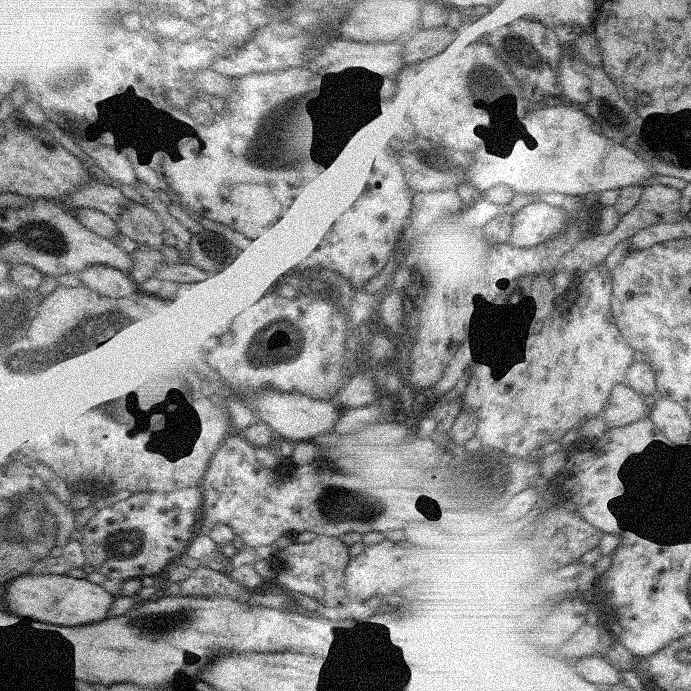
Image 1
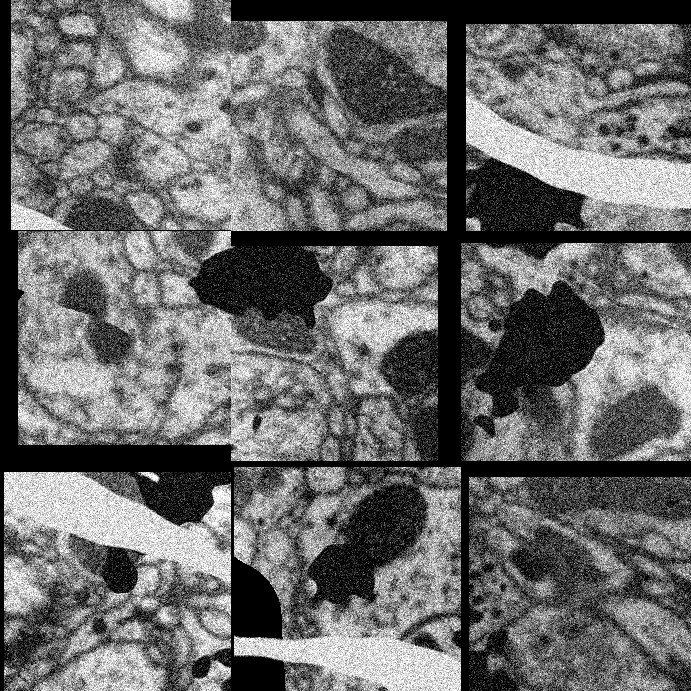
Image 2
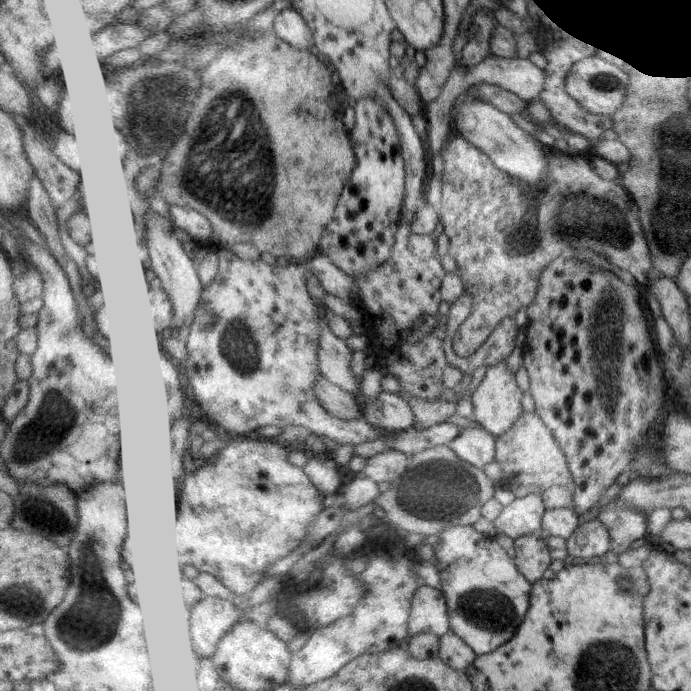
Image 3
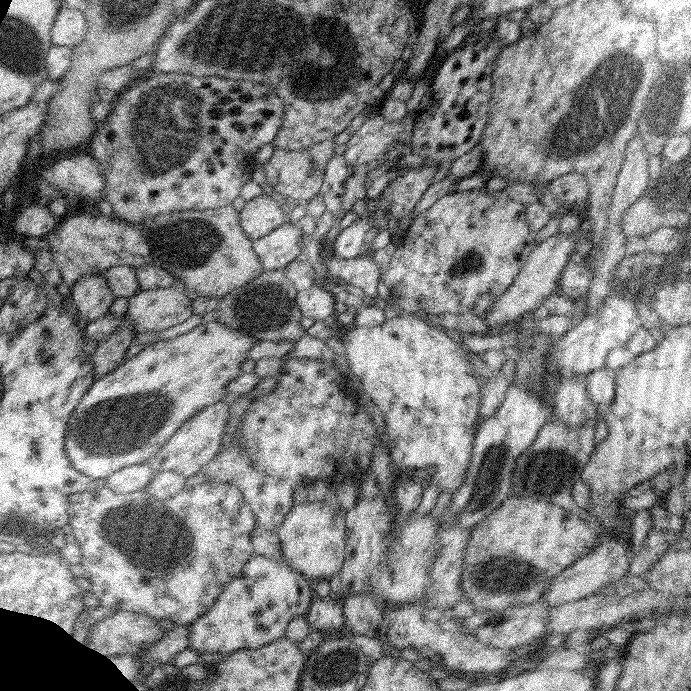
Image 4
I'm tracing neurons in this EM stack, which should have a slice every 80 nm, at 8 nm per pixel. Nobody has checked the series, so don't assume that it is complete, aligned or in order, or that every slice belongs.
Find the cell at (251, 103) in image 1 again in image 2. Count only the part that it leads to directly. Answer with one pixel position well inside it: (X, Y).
(636, 392)

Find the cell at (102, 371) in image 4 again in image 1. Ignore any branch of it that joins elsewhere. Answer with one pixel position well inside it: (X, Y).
(564, 540)

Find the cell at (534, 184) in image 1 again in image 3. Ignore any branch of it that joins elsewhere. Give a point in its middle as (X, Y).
(97, 634)

